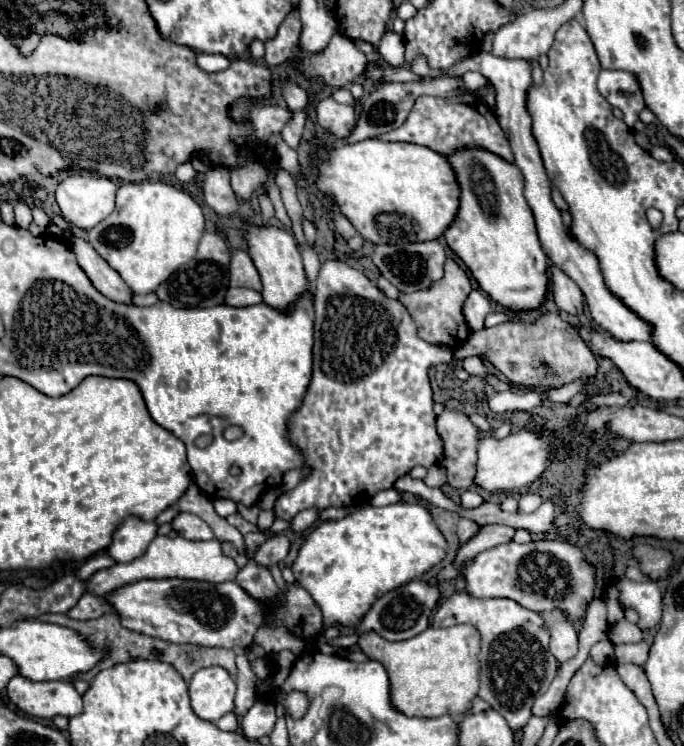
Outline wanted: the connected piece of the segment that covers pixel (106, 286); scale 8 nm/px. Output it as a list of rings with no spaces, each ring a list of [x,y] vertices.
[[[73,238],[71,240],[71,250],[77,256],[79,266],[87,272],[89,280],[103,292],[103,296],[121,302],[121,304],[131,304],[131,288],[123,282],[123,278],[91,248],[91,244],[83,238]]]

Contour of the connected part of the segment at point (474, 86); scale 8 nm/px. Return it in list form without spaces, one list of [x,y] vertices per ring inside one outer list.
[[[467,72],[463,76],[463,82],[468,90],[476,91],[483,87],[487,79],[480,72]]]

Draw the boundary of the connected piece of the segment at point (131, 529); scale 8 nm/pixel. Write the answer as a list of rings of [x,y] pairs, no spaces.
[[[127,516],[123,524],[113,534],[113,544],[109,546],[109,556],[115,562],[131,562],[147,550],[149,542],[157,536],[155,520],[141,520],[137,516]]]

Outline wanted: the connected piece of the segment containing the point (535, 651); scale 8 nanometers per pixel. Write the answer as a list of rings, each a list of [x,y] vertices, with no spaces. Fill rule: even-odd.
[[[455,592],[437,606],[433,626],[447,628],[455,624],[471,624],[481,634],[477,696],[507,718],[513,730],[521,730],[531,718],[533,700],[547,692],[559,666],[555,656],[549,652],[549,634],[541,616],[507,598],[479,600],[467,592]]]

